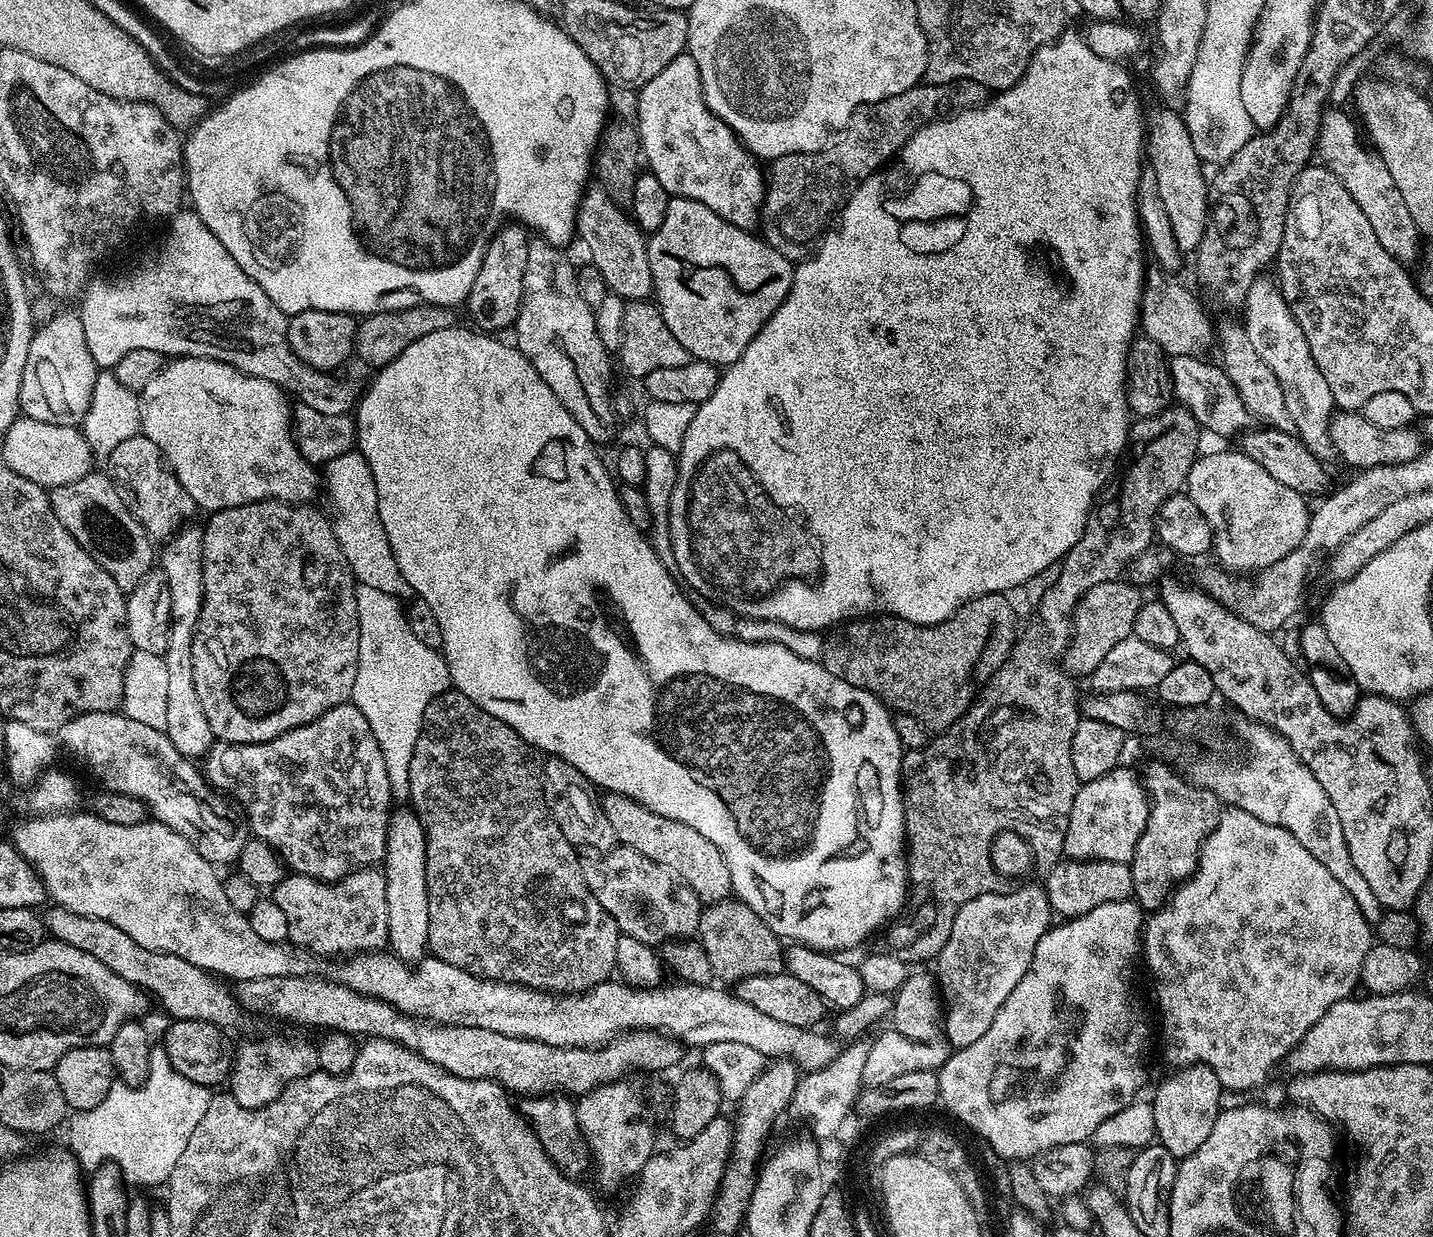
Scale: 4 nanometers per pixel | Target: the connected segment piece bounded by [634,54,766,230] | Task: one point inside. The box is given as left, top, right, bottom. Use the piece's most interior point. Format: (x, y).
(694, 154)

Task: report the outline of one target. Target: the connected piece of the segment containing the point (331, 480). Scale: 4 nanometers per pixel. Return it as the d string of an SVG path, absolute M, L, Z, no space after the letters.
M358 450L338 454L338 458L323 465L322 488L325 493L328 491L328 504L332 507L330 519L338 538L338 546L342 546L342 554L357 585L365 584L374 590L382 590L382 594L395 596L401 602L407 601L413 595L412 587L410 582L406 582L406 578L402 578L402 570L398 570L398 562L394 562L394 550L390 550L386 530L382 530L382 518L378 518L378 490L374 486L374 474L370 474L370 462L366 462L366 458Z

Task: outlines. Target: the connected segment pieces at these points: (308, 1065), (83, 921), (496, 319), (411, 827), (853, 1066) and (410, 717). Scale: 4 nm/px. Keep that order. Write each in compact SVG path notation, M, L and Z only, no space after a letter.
M264 1036L261 1040L248 1040L237 1047L232 1062L230 1094L243 1108L265 1108L284 1092L287 1084L306 1078L320 1068L315 1047L304 1040L291 1040L288 1036Z
M59 906L45 907L42 915L51 939L66 942L78 950L86 950L86 954L94 954L94 958L98 958L102 966L114 970L118 978L126 978L126 982L143 990L155 1003L157 1000L169 1012L172 1020L210 1022L225 1030L243 1026L246 1012L233 989L213 973L194 966L194 962L186 962L186 958L178 958L178 954L146 950L146 946L138 946L130 934L118 930L118 926L110 926L110 922L102 922L102 918L86 918L86 914L74 914L74 910Z
M505 222L490 238L478 278L470 286L466 309L472 315L471 323L481 332L500 334L503 328L515 325L522 306L522 286L526 278L526 254L530 243L529 229L519 222Z
M393 811L388 817L386 850L382 861L386 882L386 914L388 915L388 943L393 956L405 962L424 959L428 947L428 891L426 890L426 838L424 827L415 812Z
M856 1038L837 1051L836 1057L826 1066L813 1072L804 1072L799 1077L796 1092L792 1095L791 1111L796 1111L810 1126L810 1132L817 1134L834 1133L845 1125L848 1111L854 1108L858 1095L862 1090L862 1066L866 1066L866 1054L869 1041Z
M402 604L396 607L396 612L358 612L358 626L358 671L351 701L361 710L370 724L374 738L378 740L387 778L390 779L393 801L398 804L407 803L411 799L409 776L414 746L423 728L426 706L434 697L451 687L448 664L437 649L423 645L415 637Z

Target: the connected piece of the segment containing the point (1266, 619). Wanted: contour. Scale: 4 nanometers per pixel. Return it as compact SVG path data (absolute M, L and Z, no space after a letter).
M1296 550L1274 562L1274 566L1261 568L1251 578L1233 578L1223 570L1215 571L1205 574L1203 590L1229 611L1269 634L1282 627L1299 610L1300 603L1306 600L1306 594L1300 590L1303 580L1300 579L1300 552Z

